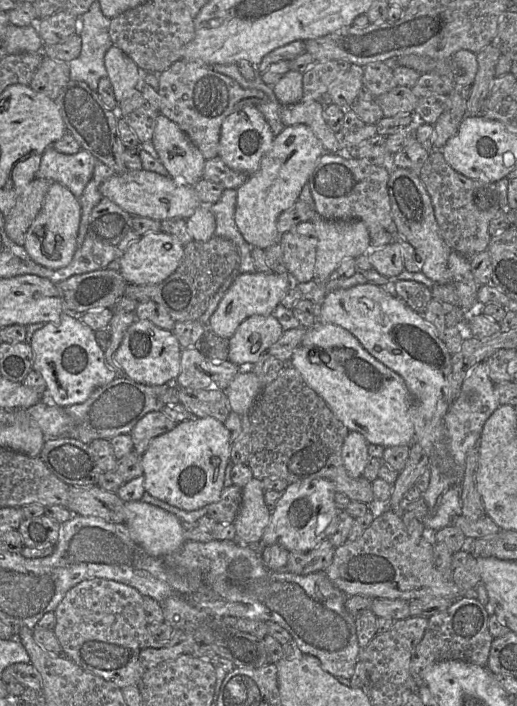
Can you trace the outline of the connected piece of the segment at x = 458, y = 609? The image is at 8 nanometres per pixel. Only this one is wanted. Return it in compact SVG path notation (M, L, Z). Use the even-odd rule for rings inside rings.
M460 597L451 606L428 618L428 625L421 642L417 645L410 663L410 674L415 684L426 686L424 674L427 668L435 663L446 660L459 660L486 667L494 637L489 631L489 614L486 608L476 598Z

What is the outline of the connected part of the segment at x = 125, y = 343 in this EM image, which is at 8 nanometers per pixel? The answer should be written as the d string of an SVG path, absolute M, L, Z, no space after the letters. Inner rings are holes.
M136 320L126 330L114 361L122 368L125 376L145 385L163 385L176 379L180 373L182 347L170 330L164 330L149 320Z

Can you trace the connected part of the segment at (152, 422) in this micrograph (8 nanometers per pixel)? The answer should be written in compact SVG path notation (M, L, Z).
M160 410L147 413L129 433L133 442L133 451L141 455L144 454L155 437L172 430L176 425L177 422Z

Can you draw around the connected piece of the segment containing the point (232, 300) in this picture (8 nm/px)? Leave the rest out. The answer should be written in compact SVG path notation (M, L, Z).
M243 273L239 275L220 300L208 321L208 330L223 338L231 338L238 326L253 315L270 315L293 286L291 276L276 273Z

